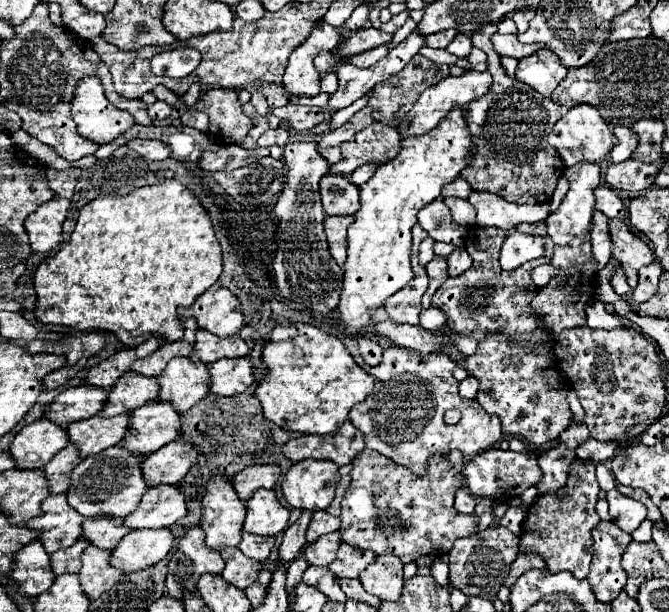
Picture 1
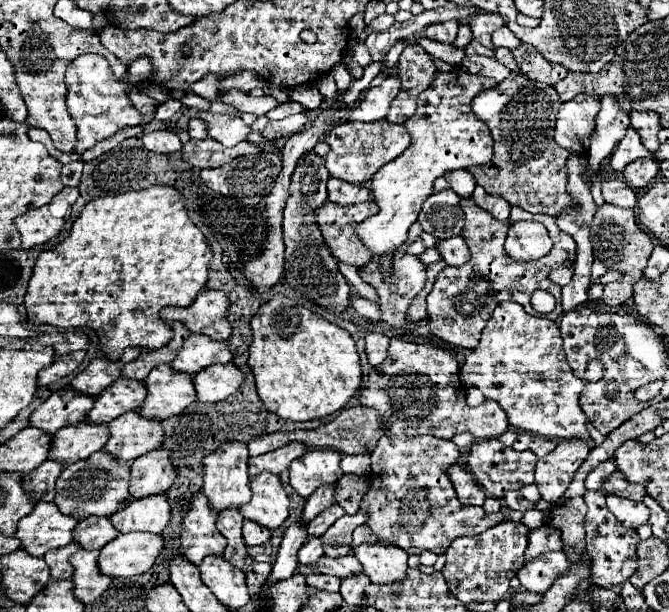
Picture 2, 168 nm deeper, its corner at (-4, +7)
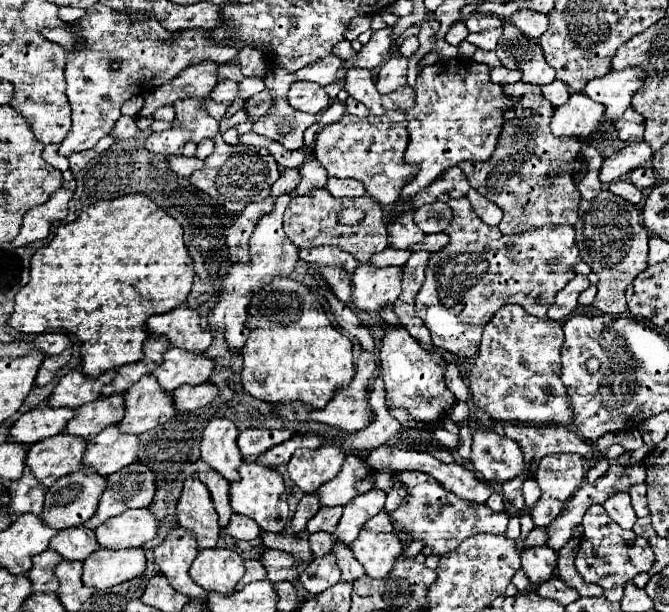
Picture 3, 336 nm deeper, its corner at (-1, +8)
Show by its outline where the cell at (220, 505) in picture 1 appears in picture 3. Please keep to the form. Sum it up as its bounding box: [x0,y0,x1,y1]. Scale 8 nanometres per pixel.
[201,418,243,480]

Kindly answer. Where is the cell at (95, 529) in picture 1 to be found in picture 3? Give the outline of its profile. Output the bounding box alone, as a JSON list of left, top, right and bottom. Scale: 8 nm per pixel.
[49,526,99,562]

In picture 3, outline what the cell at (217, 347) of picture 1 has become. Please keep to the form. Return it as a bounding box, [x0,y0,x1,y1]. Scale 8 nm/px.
[151,350,215,392]

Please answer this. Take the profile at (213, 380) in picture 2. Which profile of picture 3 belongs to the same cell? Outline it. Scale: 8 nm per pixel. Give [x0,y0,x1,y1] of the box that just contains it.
[173,382,217,412]

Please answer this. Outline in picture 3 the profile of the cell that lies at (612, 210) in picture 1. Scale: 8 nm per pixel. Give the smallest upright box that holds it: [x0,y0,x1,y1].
[609,180,643,204]

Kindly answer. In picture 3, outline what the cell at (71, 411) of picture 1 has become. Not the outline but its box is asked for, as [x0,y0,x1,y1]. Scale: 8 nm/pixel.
[9,404,73,444]

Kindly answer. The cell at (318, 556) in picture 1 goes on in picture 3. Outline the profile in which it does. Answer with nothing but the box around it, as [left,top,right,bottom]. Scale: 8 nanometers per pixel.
[333,490,385,546]

